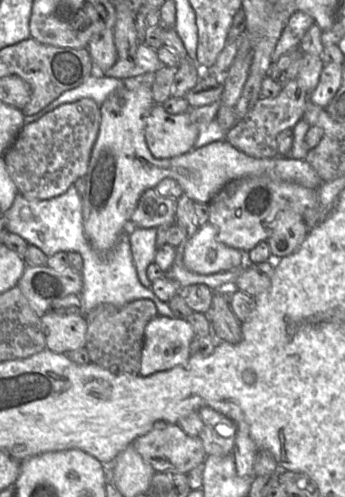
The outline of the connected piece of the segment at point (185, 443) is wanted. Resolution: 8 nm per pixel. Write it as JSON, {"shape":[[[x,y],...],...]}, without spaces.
{"shape":[[[159,421],[132,444],[156,472],[187,474],[207,458],[201,439],[187,435],[177,423]]]}

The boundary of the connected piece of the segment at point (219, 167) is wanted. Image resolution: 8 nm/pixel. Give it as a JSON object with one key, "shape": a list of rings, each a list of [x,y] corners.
{"shape":[[[153,74],[123,79],[121,89],[111,94],[101,105],[101,122],[95,144],[93,146],[88,170],[83,201],[84,232],[92,247],[98,252],[109,251],[119,240],[123,232],[129,229],[130,218],[135,211],[141,195],[148,189],[155,188],[164,178],[176,180],[189,198],[194,202],[209,204],[220,190],[232,180],[244,177],[267,177],[275,181],[296,183],[309,189],[317,189],[322,182],[320,175],[304,160],[283,157],[253,158],[233,147],[226,140],[216,141],[204,147],[168,159],[155,158],[146,143],[146,118],[155,105],[152,94]]]}

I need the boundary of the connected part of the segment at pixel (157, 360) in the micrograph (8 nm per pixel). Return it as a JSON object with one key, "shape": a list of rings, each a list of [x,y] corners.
{"shape":[[[158,315],[152,319],[144,331],[144,344],[139,375],[149,376],[158,371],[173,369],[187,363],[191,357],[190,344],[196,333],[185,319],[169,318]]]}

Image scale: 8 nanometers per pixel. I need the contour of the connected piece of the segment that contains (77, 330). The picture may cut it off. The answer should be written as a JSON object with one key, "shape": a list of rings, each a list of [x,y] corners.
{"shape":[[[47,312],[41,317],[46,349],[66,354],[85,347],[87,321],[84,314],[59,314]]]}

